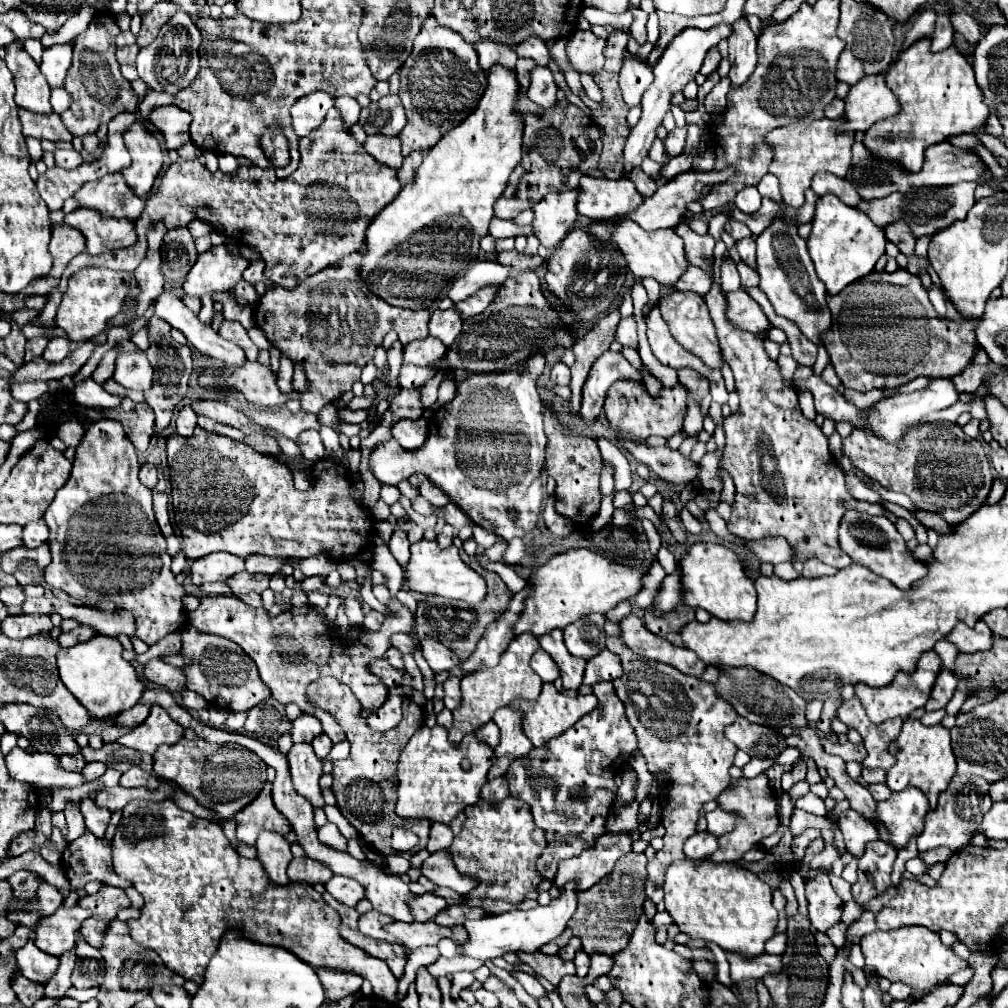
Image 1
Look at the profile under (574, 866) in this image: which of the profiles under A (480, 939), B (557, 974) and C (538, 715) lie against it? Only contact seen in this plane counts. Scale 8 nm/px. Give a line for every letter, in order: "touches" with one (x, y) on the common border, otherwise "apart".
A: touches (570, 880)
B: apart
C: apart

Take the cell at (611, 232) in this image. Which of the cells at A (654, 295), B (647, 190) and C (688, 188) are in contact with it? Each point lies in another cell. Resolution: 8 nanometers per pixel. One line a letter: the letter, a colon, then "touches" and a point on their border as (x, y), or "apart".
A: touches (654, 279)
B: apart
C: touches (645, 229)

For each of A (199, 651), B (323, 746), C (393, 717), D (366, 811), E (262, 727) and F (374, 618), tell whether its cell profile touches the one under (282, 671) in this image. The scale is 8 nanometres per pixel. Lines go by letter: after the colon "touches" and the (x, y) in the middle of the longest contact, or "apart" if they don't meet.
A: touches (241, 650)
B: touches (328, 737)
C: touches (383, 703)
D: touches (321, 707)
E: touches (276, 700)
F: touches (376, 630)

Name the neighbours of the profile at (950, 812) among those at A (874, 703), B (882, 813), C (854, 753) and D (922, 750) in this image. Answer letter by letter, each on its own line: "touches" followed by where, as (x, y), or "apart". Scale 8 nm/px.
A: apart
B: touches (924, 823)
C: apart
D: touches (942, 792)

